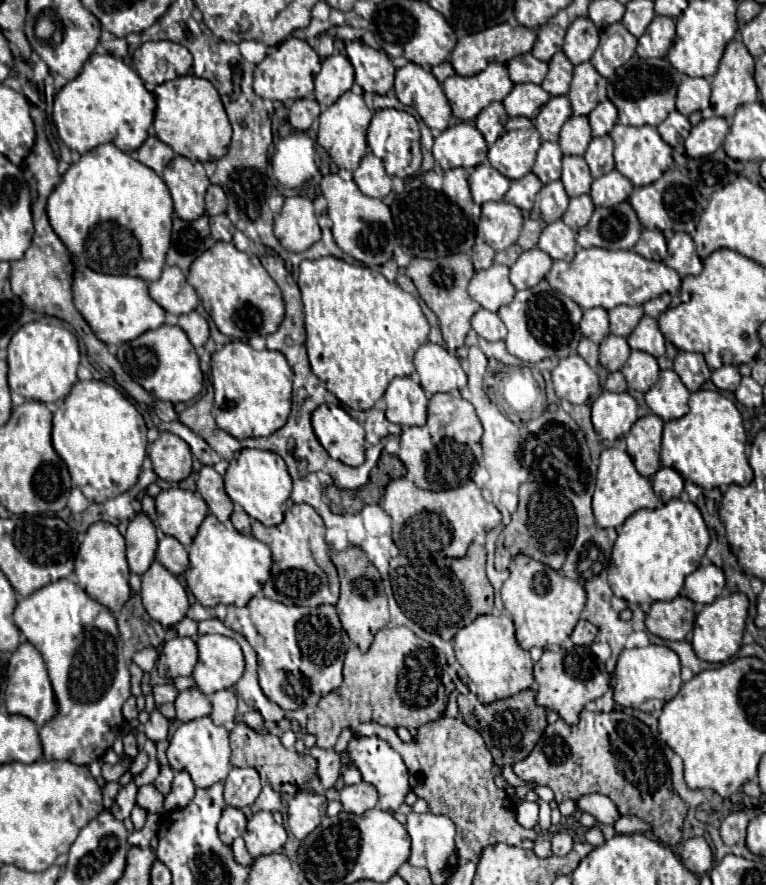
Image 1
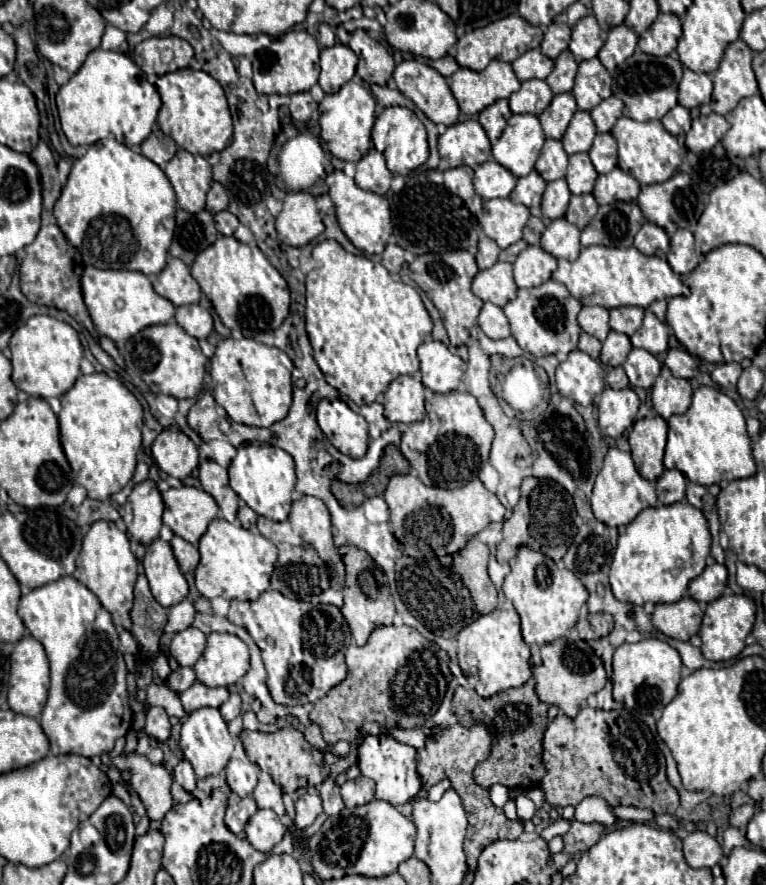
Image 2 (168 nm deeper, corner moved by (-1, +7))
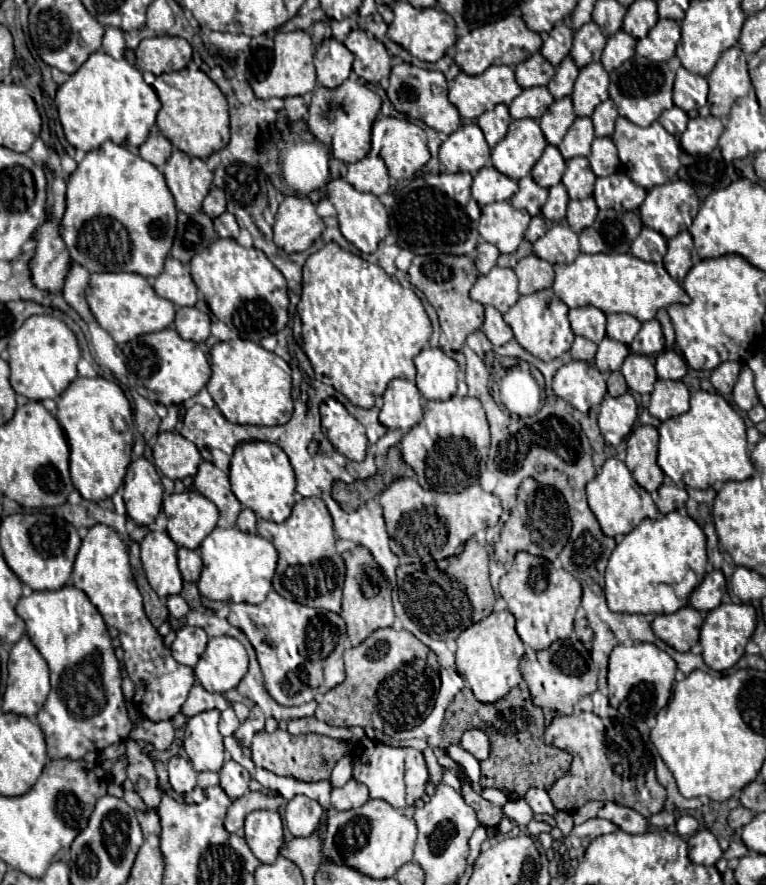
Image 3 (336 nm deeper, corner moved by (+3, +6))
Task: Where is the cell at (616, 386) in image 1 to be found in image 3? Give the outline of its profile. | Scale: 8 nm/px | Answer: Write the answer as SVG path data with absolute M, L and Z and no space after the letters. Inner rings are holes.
M621 371L609 373L609 377L607 377L607 389L609 389L609 395L611 397L619 397L619 395L623 395L627 391L625 377L621 375Z

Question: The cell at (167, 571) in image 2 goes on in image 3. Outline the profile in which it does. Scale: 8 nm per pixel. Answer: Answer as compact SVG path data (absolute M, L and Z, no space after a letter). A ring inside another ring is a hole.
M149 531L141 541L141 561L149 585L159 597L181 591L181 573L177 567L177 545L165 531Z

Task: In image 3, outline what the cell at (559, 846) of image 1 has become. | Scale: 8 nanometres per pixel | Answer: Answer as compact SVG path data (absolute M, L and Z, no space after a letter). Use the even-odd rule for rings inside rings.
M589 819L581 825L575 825L573 831L565 837L565 847L573 859L579 859L581 853L587 849L587 845L605 833L617 831L617 825L607 821L607 819Z

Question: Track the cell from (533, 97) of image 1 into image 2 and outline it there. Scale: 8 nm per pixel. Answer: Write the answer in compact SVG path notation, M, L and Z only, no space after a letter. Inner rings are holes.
M525 80L521 88L509 96L509 106L513 114L535 114L539 116L551 102L553 92L545 80Z

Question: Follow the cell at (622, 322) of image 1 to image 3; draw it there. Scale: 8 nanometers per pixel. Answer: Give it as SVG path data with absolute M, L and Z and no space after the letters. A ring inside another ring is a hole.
M627 313L607 315L607 337L621 341L623 345L631 345L639 327L641 327L641 321L635 319L633 315L627 315Z

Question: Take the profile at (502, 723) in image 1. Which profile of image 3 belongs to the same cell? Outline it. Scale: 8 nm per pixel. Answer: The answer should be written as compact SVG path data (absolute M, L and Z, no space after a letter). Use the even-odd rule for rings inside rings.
M525 683L511 689L509 695L499 699L497 703L477 701L471 689L459 691L445 713L443 737L439 747L447 749L449 745L459 743L463 731L469 729L485 731L491 741L491 753L485 761L481 761L481 787L495 787L503 791L507 799L523 799L527 789L531 787L549 791L553 783L569 771L573 757L561 749L545 745L543 711L533 705Z

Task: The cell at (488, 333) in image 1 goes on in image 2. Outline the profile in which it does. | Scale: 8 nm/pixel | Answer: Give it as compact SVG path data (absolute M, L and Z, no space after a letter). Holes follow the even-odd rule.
M485 302L481 308L481 314L477 318L479 328L489 336L489 338L507 338L509 336L509 322L503 314L503 310L495 304Z

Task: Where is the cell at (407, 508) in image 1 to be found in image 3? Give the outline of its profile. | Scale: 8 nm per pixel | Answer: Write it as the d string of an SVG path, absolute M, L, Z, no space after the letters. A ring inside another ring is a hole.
M395 479L379 495L379 503L383 507L387 533L391 537L391 549L399 555L401 563L433 561L431 553L437 555L437 559L459 555L469 537L473 537L479 529L487 529L491 525L497 525L497 521L501 517L501 501L495 495L485 493L479 485L471 485L471 487L463 489L461 493L447 495L447 493L437 493L437 491L425 491L425 489L421 489L421 485L415 479Z

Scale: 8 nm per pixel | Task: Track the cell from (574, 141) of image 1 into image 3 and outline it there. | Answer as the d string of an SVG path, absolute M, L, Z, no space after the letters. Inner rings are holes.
M577 117L575 123L569 127L563 143L559 145L559 151L561 151L563 159L589 157L593 139L595 139L595 133L593 133L591 119L589 117Z

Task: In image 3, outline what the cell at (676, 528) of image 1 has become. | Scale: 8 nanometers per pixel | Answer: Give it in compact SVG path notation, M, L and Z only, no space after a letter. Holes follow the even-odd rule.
M673 511L661 519L645 519L615 547L605 570L605 598L615 613L675 613L685 605L675 597L673 587L693 569L699 579L705 577L707 551L701 527L689 517Z

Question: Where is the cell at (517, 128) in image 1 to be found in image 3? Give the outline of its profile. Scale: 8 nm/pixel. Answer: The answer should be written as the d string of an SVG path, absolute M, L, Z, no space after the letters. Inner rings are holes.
M535 119L511 121L505 139L493 147L491 161L499 173L519 181L529 175L545 147L545 135Z

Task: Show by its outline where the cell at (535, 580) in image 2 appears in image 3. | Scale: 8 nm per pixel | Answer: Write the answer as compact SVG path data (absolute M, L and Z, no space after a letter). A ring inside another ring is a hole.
M517 553L513 567L499 581L499 593L515 617L519 637L531 649L547 649L553 641L571 635L575 611L581 605L581 583L569 571L555 569L543 557Z

